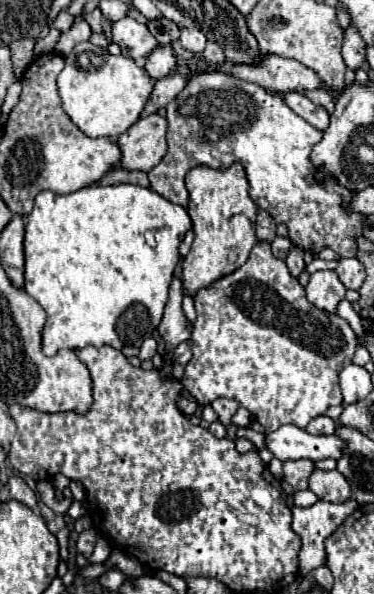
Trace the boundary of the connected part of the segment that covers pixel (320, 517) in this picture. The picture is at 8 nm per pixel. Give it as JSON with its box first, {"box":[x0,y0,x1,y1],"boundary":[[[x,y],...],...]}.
{"box":[293,501,357,577],"boundary":[[[317,501],[311,507],[293,505],[293,531],[301,537],[303,547],[299,553],[299,573],[305,577],[309,571],[325,563],[325,539],[357,509],[357,501],[345,503]]]}

